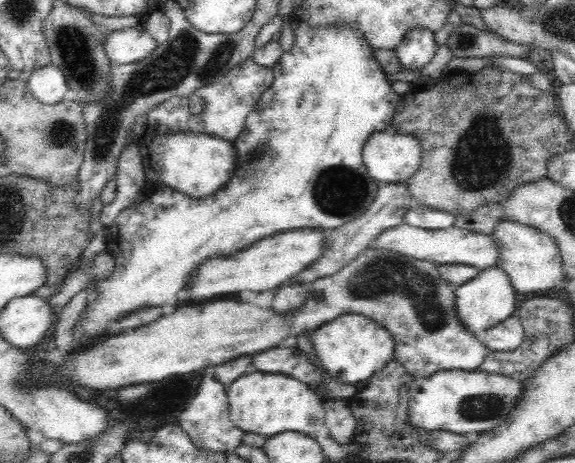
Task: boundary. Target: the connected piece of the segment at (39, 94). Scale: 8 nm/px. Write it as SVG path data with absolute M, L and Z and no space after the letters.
M52 65L35 70L26 81L37 101L49 106L61 104L69 91L65 74Z

